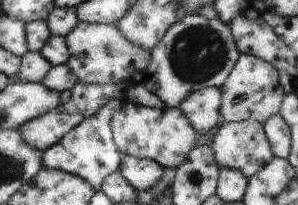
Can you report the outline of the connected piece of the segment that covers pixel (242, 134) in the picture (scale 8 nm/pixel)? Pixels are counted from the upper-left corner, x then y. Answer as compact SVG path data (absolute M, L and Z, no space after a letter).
M238 121L224 123L218 128L211 147L214 150L214 158L216 158L219 168L240 170L247 179L254 177L260 170L266 168L276 157L261 122Z

